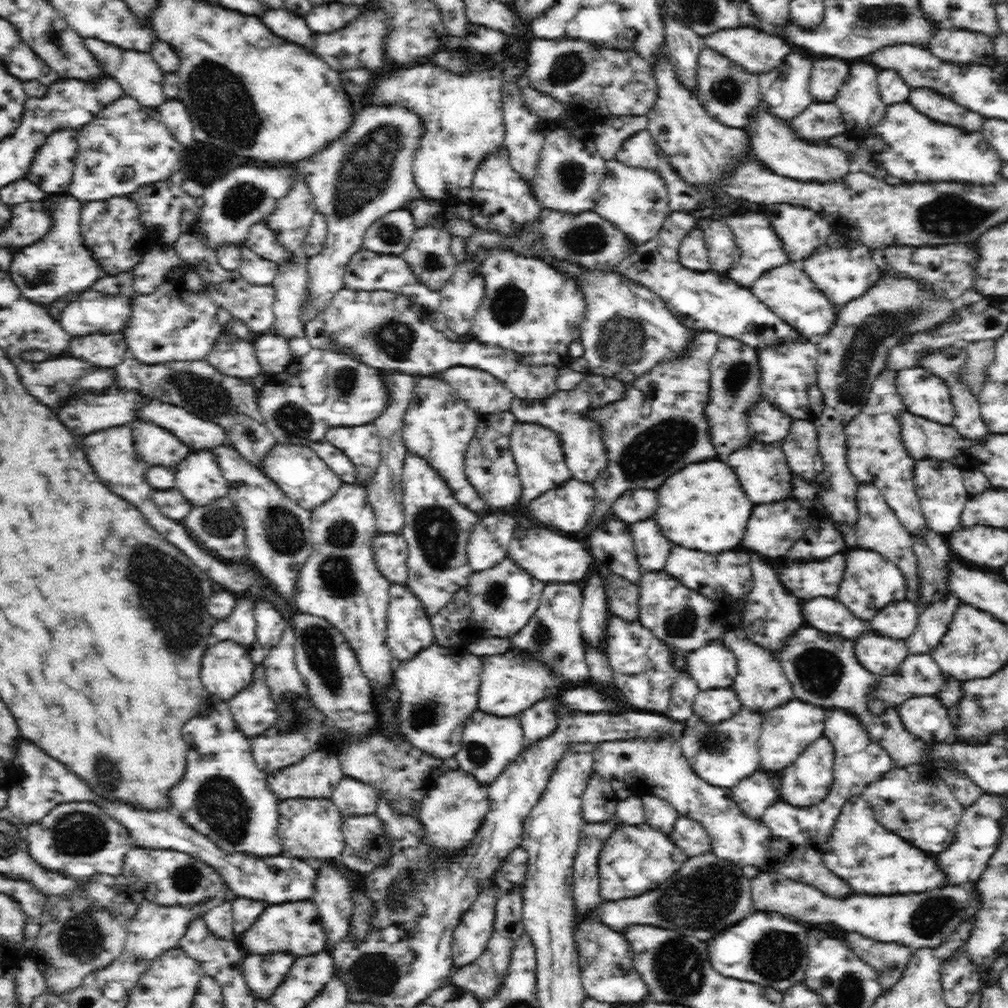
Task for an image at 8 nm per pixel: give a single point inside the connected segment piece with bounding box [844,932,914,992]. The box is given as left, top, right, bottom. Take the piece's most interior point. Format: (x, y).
(890, 959)

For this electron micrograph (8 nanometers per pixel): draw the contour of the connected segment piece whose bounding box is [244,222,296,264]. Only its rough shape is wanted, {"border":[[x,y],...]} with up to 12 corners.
{"border":[[265,222],[251,226],[244,245],[276,264],[296,255]]}

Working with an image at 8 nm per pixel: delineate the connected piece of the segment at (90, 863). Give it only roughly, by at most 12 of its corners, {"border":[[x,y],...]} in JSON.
{"border":[[98,805],[28,825],[40,867],[80,883],[122,875],[138,846]]}

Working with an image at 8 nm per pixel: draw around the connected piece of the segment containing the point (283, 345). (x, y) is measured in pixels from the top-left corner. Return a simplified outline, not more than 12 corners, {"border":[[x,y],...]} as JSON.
{"border":[[259,334],[252,342],[267,375],[282,374],[298,356],[288,339]]}

